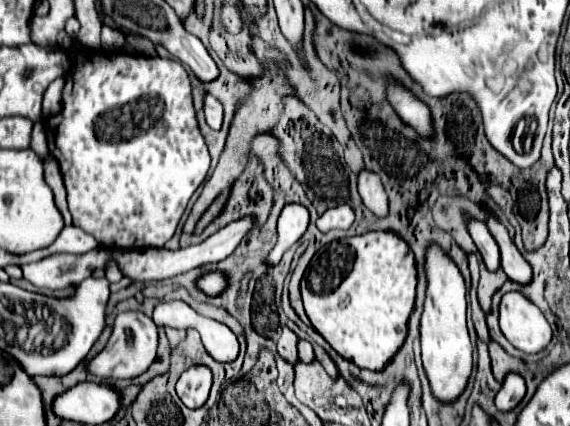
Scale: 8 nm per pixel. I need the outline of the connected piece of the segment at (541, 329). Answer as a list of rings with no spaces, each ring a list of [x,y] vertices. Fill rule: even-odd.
[[[520,291],[502,295],[498,319],[506,339],[524,353],[540,353],[552,339],[552,329],[546,317]]]

